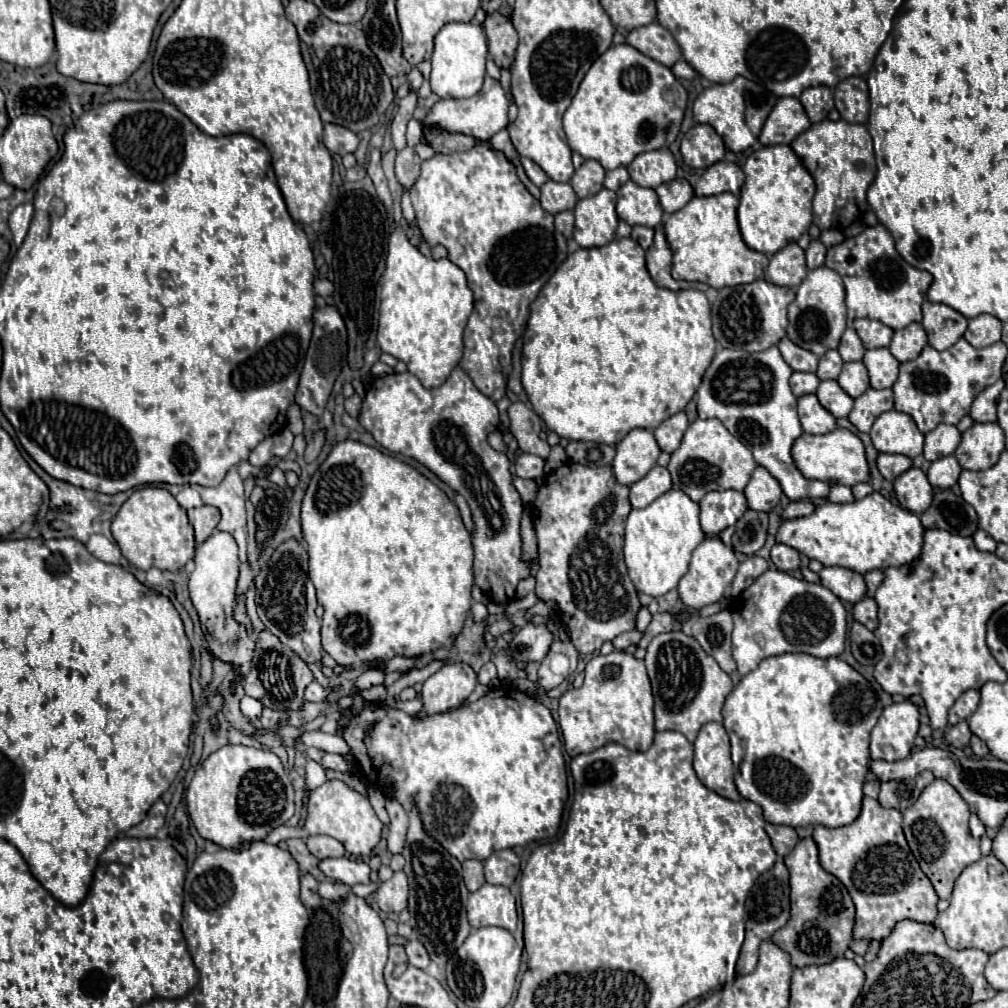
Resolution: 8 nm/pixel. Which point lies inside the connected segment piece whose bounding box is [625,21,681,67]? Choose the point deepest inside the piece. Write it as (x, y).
(655, 41)

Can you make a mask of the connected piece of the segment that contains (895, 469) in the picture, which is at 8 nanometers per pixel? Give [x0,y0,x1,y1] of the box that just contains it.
[877,453,911,481]

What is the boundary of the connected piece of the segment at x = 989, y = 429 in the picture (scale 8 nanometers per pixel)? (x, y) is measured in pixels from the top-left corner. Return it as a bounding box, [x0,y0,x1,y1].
[955,423,1003,469]

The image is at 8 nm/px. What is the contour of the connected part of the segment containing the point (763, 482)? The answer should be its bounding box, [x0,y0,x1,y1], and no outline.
[745,467,783,513]

